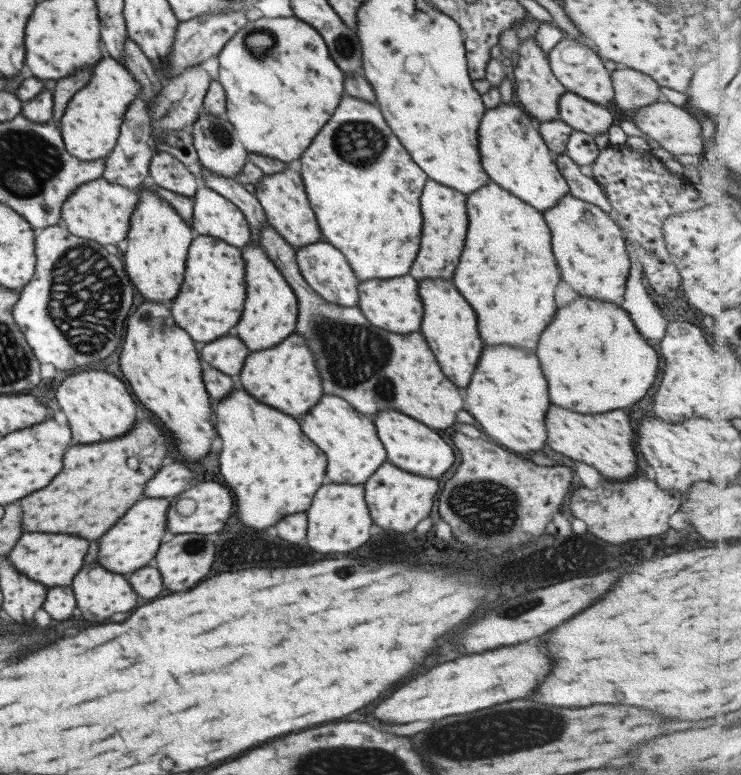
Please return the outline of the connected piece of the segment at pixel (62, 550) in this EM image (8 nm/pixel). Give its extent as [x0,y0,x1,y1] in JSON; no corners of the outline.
[7,532,87,588]

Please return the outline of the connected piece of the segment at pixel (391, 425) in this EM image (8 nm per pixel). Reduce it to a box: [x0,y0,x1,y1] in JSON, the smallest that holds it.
[373,410,455,480]

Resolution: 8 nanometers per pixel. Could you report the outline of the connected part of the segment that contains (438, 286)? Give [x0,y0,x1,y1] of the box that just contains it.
[417,280,483,388]

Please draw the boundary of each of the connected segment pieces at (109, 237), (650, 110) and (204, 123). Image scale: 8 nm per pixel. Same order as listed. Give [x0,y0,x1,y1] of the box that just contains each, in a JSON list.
[[60,176,137,246],[632,99,703,157],[188,112,247,178]]

